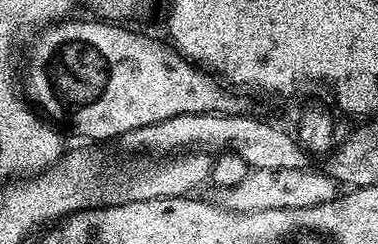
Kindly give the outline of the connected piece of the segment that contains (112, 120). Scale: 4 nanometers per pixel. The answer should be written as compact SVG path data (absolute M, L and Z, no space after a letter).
M100 19L73 20L58 21L42 28L35 37L37 49L30 48L27 53L27 64L23 69L23 93L46 118L54 117L70 125L81 137L109 141L112 137L124 138L131 131L157 125L175 115L238 112L237 97L233 94L236 92L222 84L214 74L202 71L194 62L185 60L176 49L164 49L159 42L141 33L132 33L129 30L132 28L121 23Z

